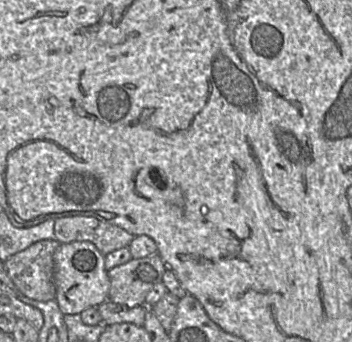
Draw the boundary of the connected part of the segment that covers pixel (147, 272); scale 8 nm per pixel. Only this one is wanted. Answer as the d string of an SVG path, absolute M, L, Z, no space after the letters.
M157 253L143 258L132 258L128 262L112 268L107 271L110 279L108 300L129 307L144 306L148 292L154 285L162 281L166 269L166 265Z

